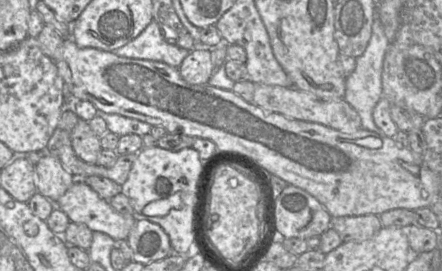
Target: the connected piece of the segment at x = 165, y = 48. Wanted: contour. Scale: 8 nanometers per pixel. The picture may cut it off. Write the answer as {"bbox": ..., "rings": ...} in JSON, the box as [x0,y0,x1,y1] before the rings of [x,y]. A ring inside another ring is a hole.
{"bbox":[113,20,190,68],"rings":[[[153,20],[136,38],[113,52],[121,57],[158,61],[178,68],[190,50],[167,42]]]}

